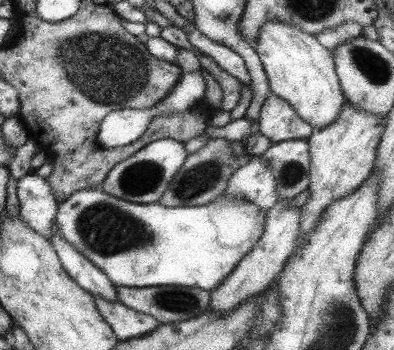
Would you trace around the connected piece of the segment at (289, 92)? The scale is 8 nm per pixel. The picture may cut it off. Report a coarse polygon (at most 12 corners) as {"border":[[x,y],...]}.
{"border":[[268,22],[253,50],[270,93],[314,129],[345,98],[331,52]]}

